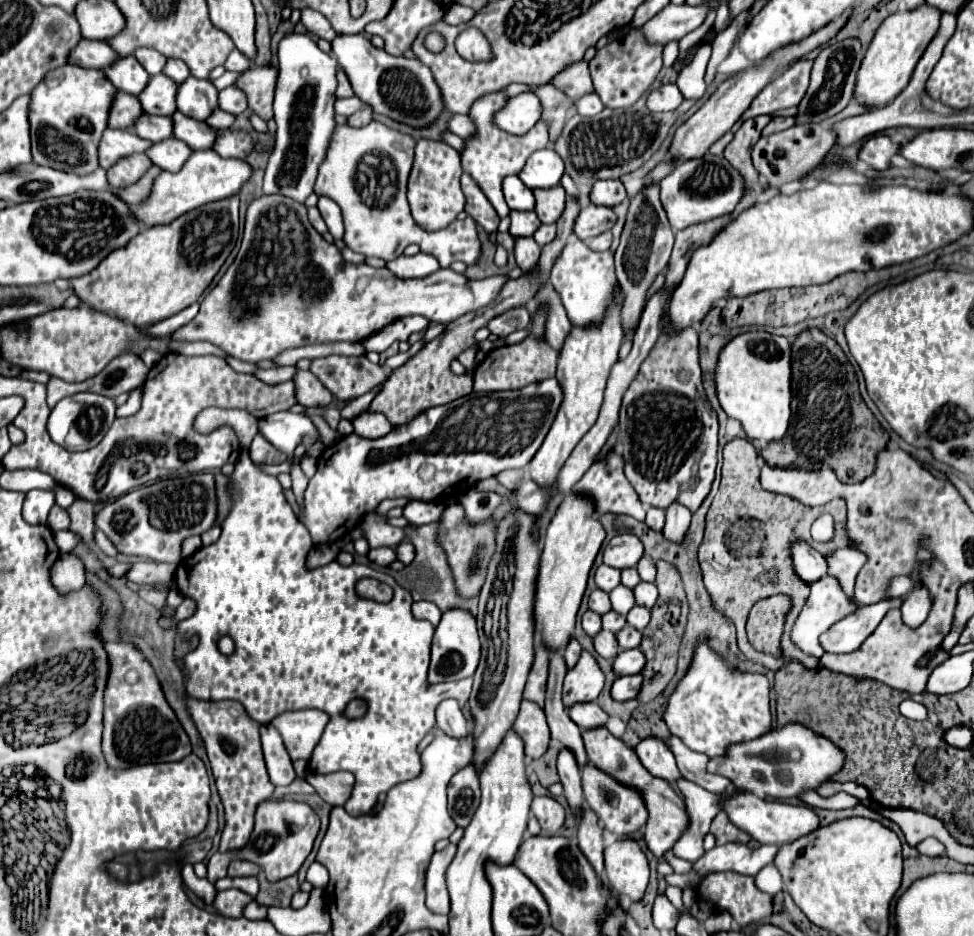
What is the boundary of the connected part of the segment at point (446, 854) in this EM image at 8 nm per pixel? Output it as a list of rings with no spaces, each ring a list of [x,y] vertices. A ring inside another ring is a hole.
[[[449,844],[445,850],[435,852],[431,858],[431,864],[425,874],[426,906],[433,914],[449,914],[449,892],[447,892],[447,880],[445,872],[449,864],[453,862],[457,852],[455,844]]]

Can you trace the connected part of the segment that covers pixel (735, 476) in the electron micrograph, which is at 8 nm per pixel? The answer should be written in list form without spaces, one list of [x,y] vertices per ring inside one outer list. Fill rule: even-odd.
[[[731,440],[723,450],[723,476],[719,492],[707,512],[705,538],[699,548],[699,564],[703,570],[703,582],[709,592],[713,608],[723,612],[737,628],[739,650],[747,660],[761,664],[769,670],[777,670],[779,662],[769,654],[759,654],[747,640],[745,622],[751,606],[773,594],[789,594],[793,598],[791,616],[803,610],[809,598],[809,584],[797,576],[791,558],[791,546],[797,540],[807,542],[821,554],[831,554],[837,548],[849,548],[853,540],[847,534],[847,508],[843,500],[833,500],[821,508],[809,508],[797,500],[781,494],[773,494],[759,484],[757,452],[747,440]],[[831,514],[835,518],[835,538],[827,544],[819,544],[809,536],[811,524],[821,516]]]

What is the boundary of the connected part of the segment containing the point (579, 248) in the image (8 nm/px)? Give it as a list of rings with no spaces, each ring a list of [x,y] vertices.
[[[575,234],[569,238],[569,244],[557,258],[549,280],[557,290],[557,294],[561,296],[561,302],[567,310],[571,324],[577,328],[601,326],[601,322],[607,316],[607,310],[615,302],[615,294],[619,292],[613,254],[589,249]]]

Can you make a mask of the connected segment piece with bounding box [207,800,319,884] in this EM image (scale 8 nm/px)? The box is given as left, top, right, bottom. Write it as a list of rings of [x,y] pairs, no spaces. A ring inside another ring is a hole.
[[[265,800],[257,808],[255,828],[251,832],[247,846],[237,848],[237,850],[229,850],[227,854],[215,852],[207,862],[207,880],[211,884],[215,884],[219,878],[225,878],[227,866],[233,860],[247,860],[247,862],[261,866],[269,882],[277,882],[287,876],[293,876],[293,874],[297,874],[297,870],[301,868],[305,858],[309,856],[317,832],[319,832],[319,818],[307,804],[287,802],[287,800],[281,800],[281,802]]]

